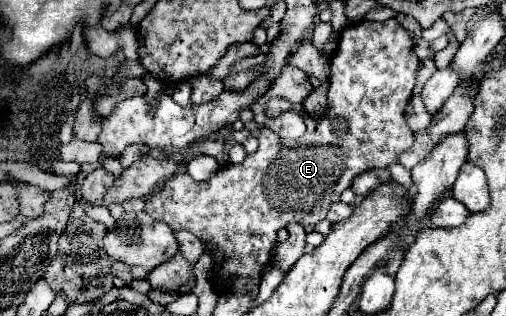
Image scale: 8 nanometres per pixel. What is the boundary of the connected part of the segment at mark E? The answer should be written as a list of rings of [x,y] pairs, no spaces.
[[[389,18],[385,22],[369,22],[369,20],[363,20],[357,24],[351,24],[345,26],[341,32],[341,38],[339,38],[339,46],[337,46],[337,52],[331,56],[331,84],[329,84],[329,94],[327,94],[327,114],[321,116],[321,118],[311,118],[303,112],[303,118],[305,118],[305,124],[307,124],[307,132],[305,136],[297,138],[297,140],[281,140],[275,132],[271,132],[269,128],[263,128],[259,132],[259,148],[255,154],[247,154],[247,158],[241,162],[241,164],[229,164],[227,168],[219,168],[211,178],[209,182],[197,182],[193,180],[189,174],[175,174],[171,176],[163,188],[159,188],[157,192],[151,194],[149,198],[149,208],[147,208],[147,214],[155,220],[163,220],[165,224],[169,224],[171,228],[185,228],[189,230],[191,234],[195,234],[203,244],[205,244],[205,252],[211,254],[213,258],[213,272],[215,276],[219,278],[229,278],[231,286],[227,288],[227,292],[231,294],[237,294],[237,296],[245,296],[249,294],[251,298],[255,298],[259,294],[259,284],[261,284],[261,276],[267,268],[267,264],[271,262],[273,258],[273,250],[277,248],[277,230],[279,228],[285,228],[285,224],[291,224],[293,220],[297,220],[297,224],[303,224],[303,226],[309,226],[309,224],[317,224],[321,220],[325,220],[325,214],[329,210],[329,206],[333,202],[339,200],[341,192],[345,188],[351,186],[353,178],[361,172],[367,172],[367,170],[373,170],[373,168],[385,168],[387,164],[391,162],[397,162],[397,156],[399,152],[407,150],[411,144],[413,144],[413,132],[411,128],[407,126],[407,120],[405,120],[405,108],[409,104],[409,98],[411,98],[411,92],[413,92],[413,86],[415,86],[415,76],[417,76],[417,68],[419,68],[419,58],[415,56],[413,52],[413,38],[409,36],[409,32],[397,22],[397,18]]]

